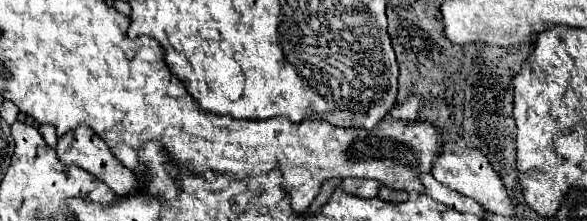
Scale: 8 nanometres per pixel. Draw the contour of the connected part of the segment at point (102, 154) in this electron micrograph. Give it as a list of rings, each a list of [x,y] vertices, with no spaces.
[[[79,126],[79,128],[67,132],[65,136],[61,136],[59,142],[57,142],[55,152],[57,152],[57,156],[59,156],[59,160],[61,160],[63,164],[79,164],[83,170],[87,170],[89,174],[93,174],[93,176],[97,176],[99,180],[103,180],[103,182],[105,182],[113,192],[117,192],[119,196],[129,198],[129,196],[133,196],[133,194],[139,190],[139,184],[141,184],[139,178],[137,178],[131,170],[127,170],[127,168],[111,154],[109,146],[107,146],[93,130],[87,130],[87,126]]]

